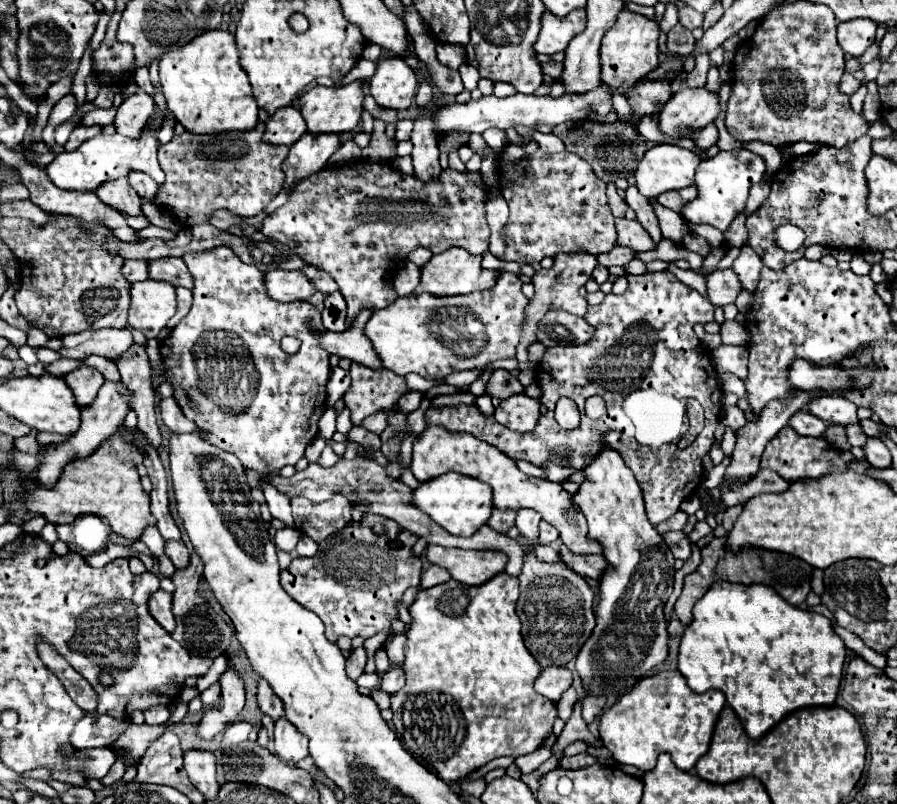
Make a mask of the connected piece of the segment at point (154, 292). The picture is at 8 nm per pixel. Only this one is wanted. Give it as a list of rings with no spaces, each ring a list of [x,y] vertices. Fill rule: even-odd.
[[[143,280],[131,284],[129,324],[145,334],[147,340],[157,338],[167,320],[175,314],[175,288],[169,282]]]

